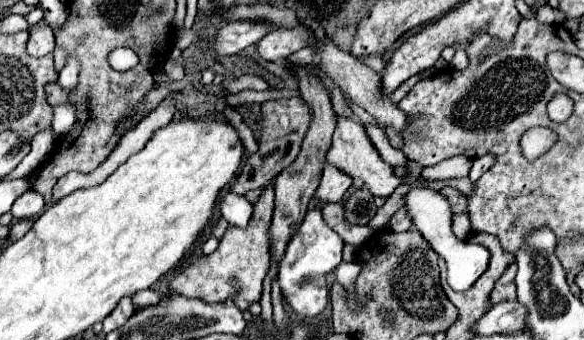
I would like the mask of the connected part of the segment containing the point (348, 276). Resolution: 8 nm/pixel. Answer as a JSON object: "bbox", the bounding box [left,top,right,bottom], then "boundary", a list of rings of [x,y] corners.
{"bbox":[335,261,359,287],"boundary":[[[341,261],[339,267],[335,267],[335,281],[341,283],[343,287],[351,287],[359,275],[359,263],[355,261]]]}

